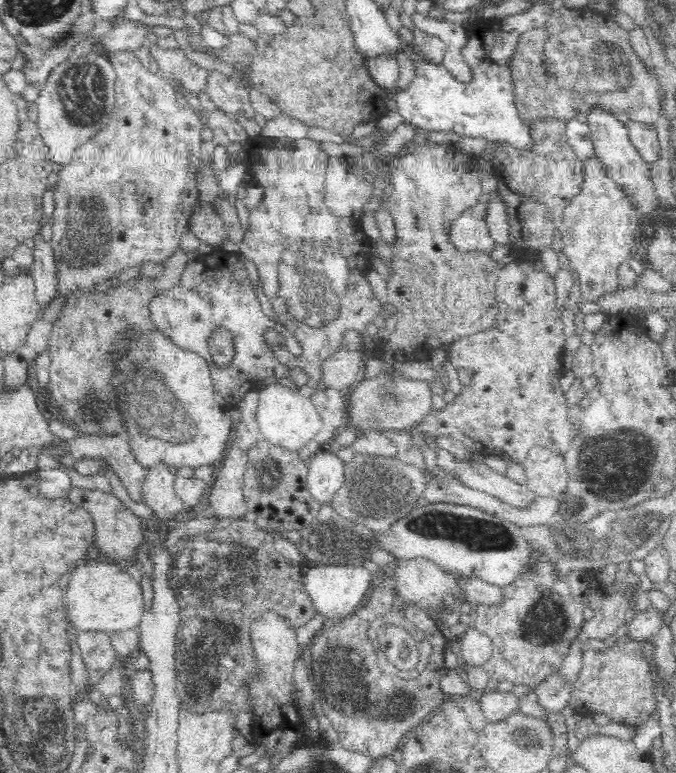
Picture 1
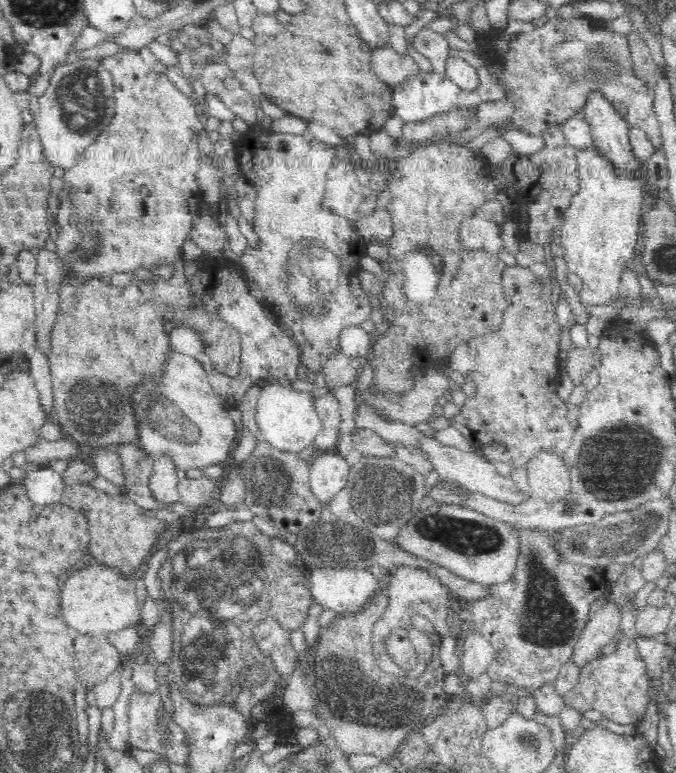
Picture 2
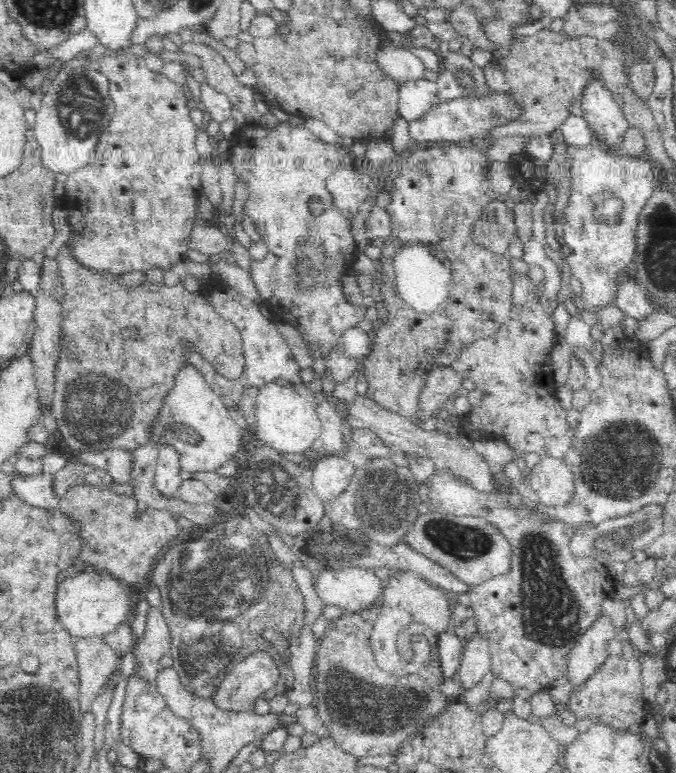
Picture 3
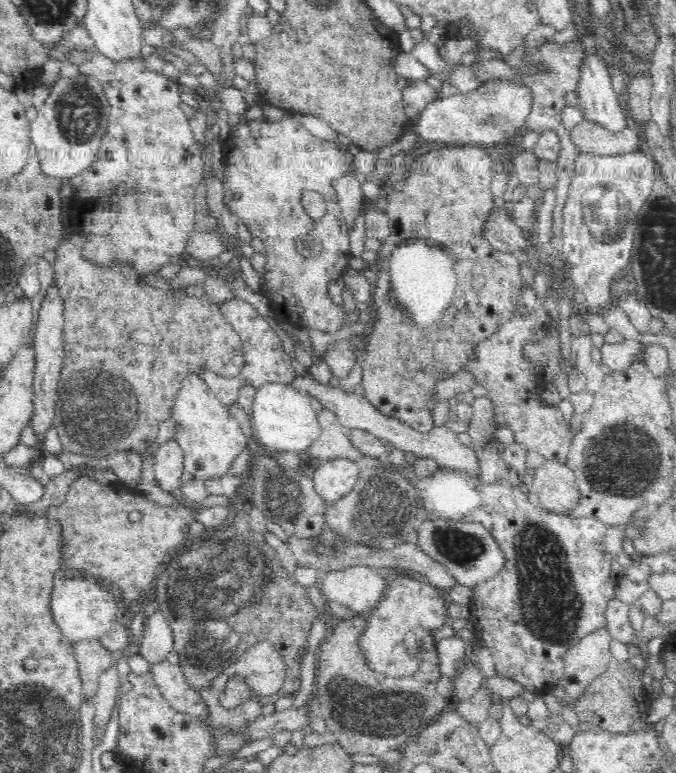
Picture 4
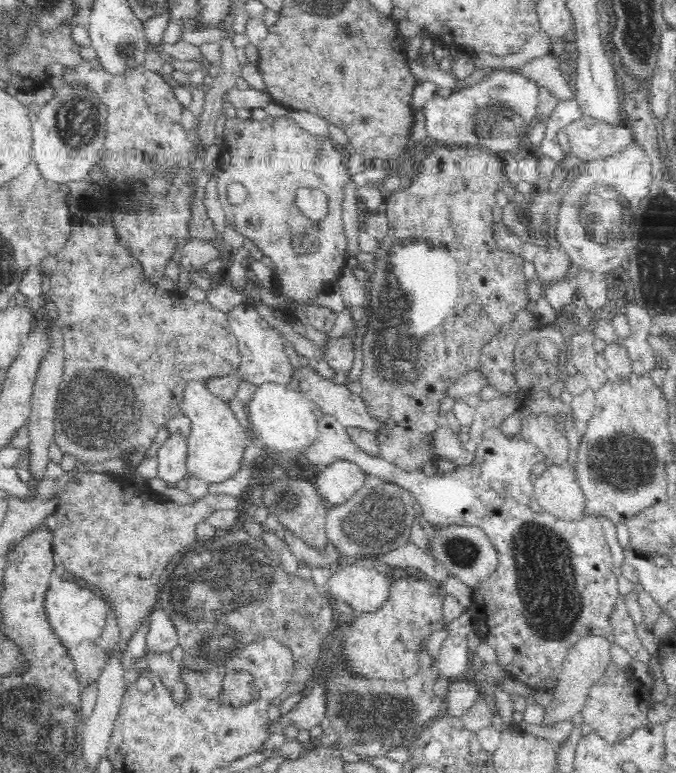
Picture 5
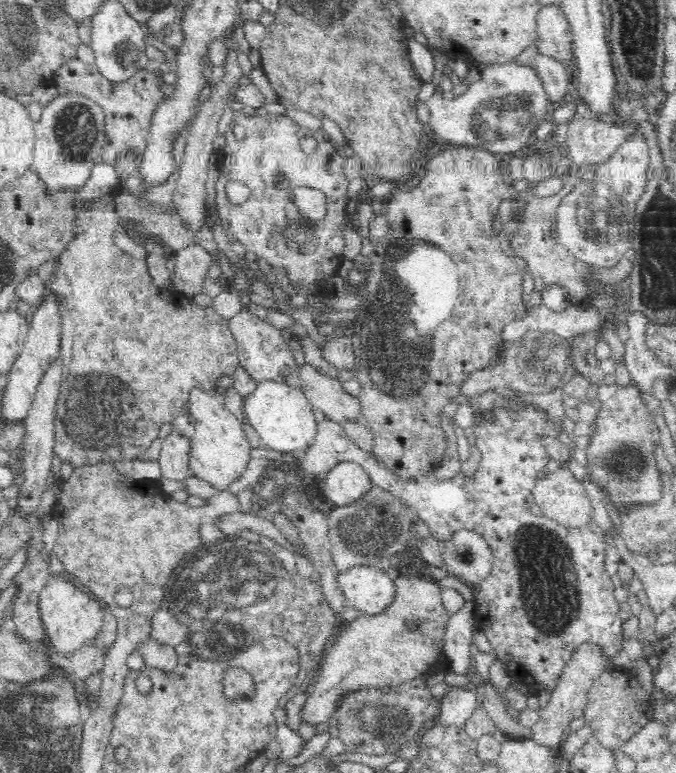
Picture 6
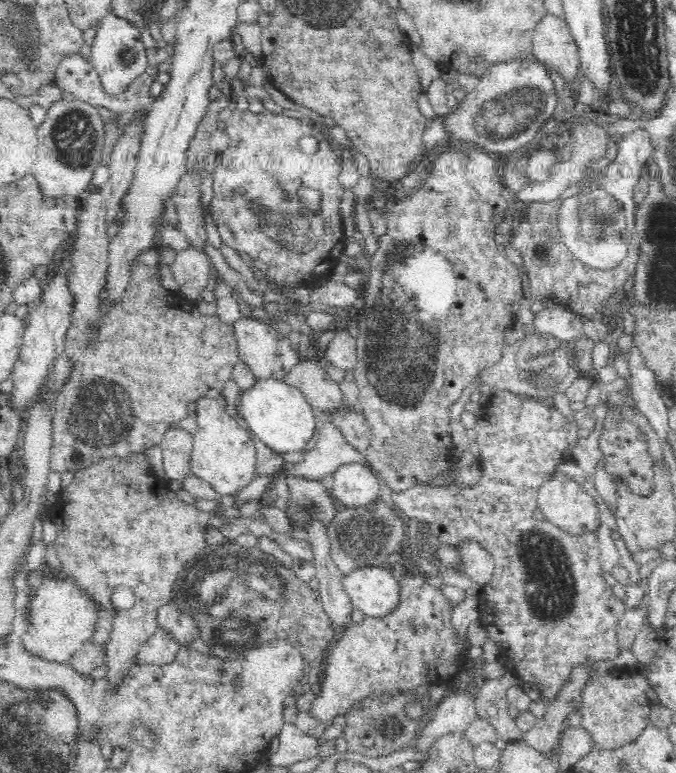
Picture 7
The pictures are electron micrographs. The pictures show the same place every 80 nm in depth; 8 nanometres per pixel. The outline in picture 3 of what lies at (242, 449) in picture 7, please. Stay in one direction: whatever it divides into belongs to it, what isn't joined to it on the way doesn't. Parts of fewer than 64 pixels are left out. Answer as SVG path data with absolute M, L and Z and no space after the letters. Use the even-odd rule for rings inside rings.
M190 362L182 364L178 374L174 376L174 388L170 387L164 402L162 412L149 424L148 439L152 443L162 440L165 446L171 446L180 456L181 470L186 470L190 473L215 471L232 459L242 448L243 430L232 420L230 409L227 409L223 402L220 402L220 398L215 395L212 382L208 382L206 377L202 376ZM186 427L190 427L190 430L198 433L197 439L186 436L185 432L188 431Z

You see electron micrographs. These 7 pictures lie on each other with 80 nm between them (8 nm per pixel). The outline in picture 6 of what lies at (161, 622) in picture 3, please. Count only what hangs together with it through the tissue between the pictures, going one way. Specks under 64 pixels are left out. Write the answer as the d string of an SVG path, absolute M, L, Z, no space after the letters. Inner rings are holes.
M162 606L153 614L152 630L149 640L153 640L158 646L177 646L185 643L187 628L179 625L173 614Z

